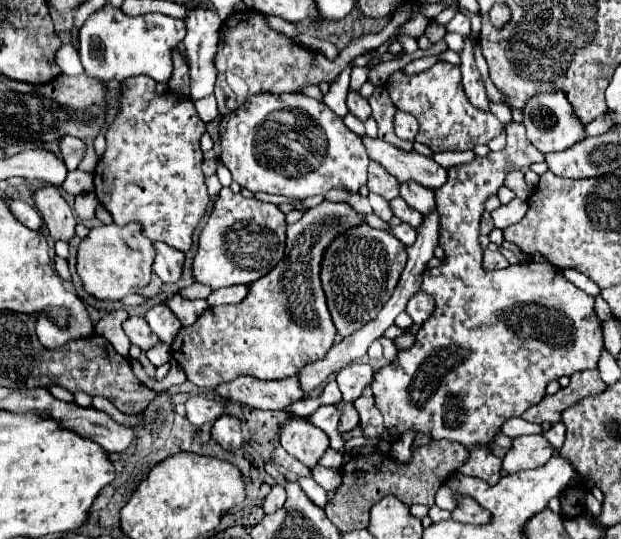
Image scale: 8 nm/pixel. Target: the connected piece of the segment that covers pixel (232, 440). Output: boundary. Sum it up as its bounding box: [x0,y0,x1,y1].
[211,416,243,452]

